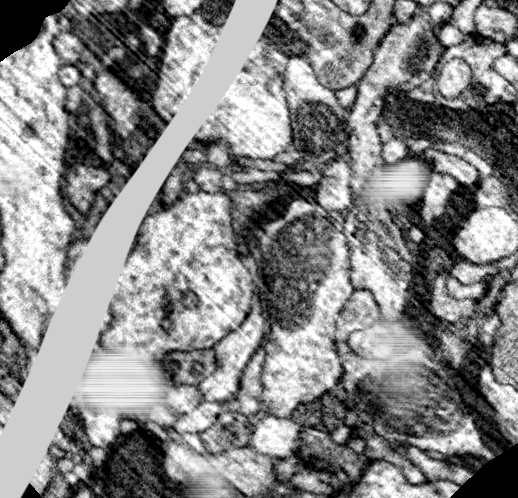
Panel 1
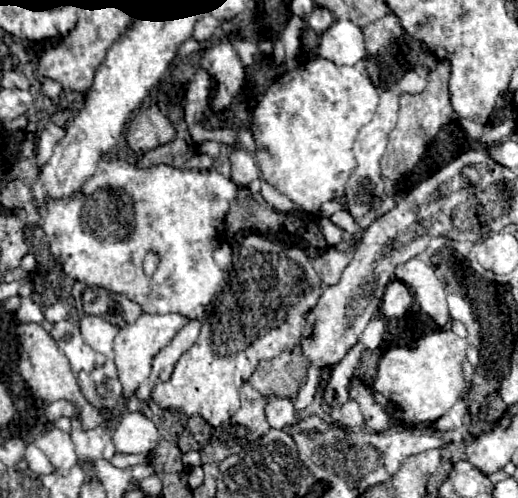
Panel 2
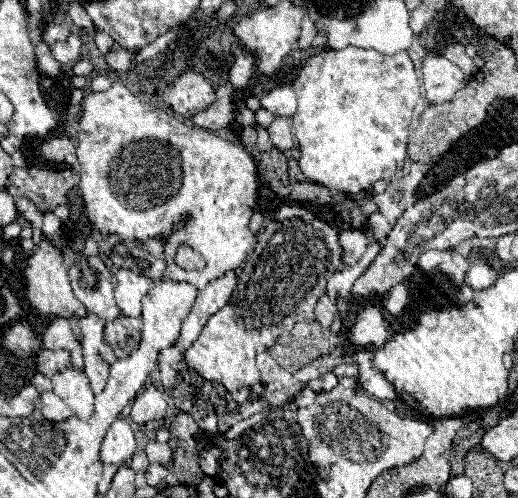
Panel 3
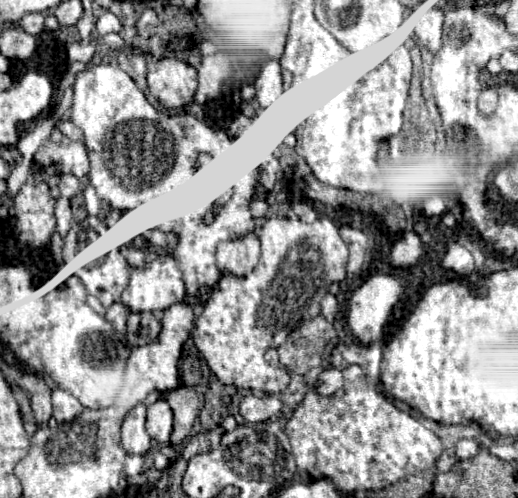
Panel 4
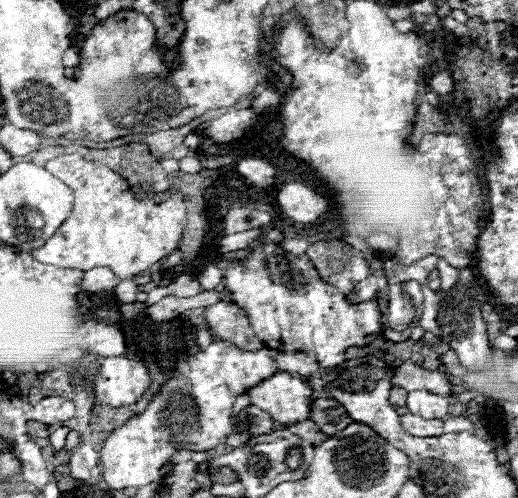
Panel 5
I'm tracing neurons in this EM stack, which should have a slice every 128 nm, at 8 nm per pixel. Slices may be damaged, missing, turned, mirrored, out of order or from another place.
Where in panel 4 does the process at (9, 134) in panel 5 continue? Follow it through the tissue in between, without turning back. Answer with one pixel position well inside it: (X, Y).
(429, 21)

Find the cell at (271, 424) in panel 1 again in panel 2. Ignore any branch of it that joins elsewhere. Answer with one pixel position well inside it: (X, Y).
(136, 434)

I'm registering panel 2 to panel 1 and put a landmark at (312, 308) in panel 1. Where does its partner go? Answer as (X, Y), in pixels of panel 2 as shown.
(246, 342)

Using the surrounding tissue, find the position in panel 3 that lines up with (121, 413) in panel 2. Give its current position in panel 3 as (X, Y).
(141, 371)

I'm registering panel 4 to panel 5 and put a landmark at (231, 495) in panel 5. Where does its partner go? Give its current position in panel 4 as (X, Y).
(60, 209)

